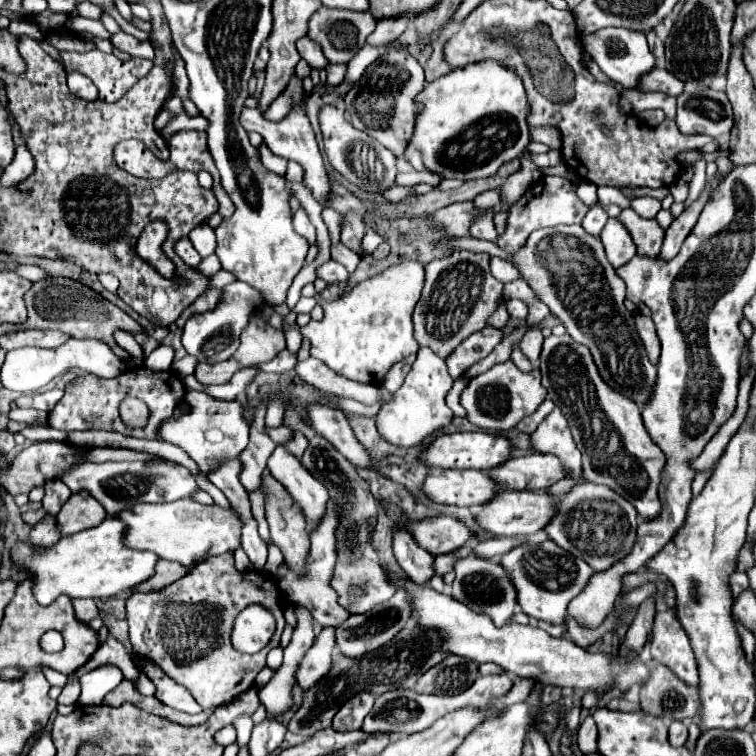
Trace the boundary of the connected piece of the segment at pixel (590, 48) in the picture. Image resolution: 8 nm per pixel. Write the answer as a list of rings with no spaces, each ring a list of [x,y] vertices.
[[[606,27],[606,29],[600,29],[586,37],[584,49],[614,83],[626,85],[626,91],[638,89],[642,75],[650,73],[656,67],[656,57],[648,49],[648,43],[646,43],[646,37],[642,35],[642,31],[632,31],[632,29],[624,29],[624,27]]]

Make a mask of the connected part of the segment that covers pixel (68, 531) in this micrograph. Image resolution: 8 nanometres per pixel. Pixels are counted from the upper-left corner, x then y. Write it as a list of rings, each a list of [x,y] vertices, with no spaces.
[[[76,491],[72,497],[64,503],[60,513],[56,515],[56,521],[62,529],[62,535],[72,535],[82,529],[90,529],[100,525],[108,517],[102,503],[98,503],[88,491]]]

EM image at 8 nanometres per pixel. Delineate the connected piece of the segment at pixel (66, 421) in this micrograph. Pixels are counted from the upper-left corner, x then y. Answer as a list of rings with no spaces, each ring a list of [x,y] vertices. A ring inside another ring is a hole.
[[[144,365],[130,367],[122,371],[114,379],[98,379],[92,375],[78,377],[74,381],[72,389],[66,389],[64,397],[58,401],[58,405],[48,415],[48,425],[60,431],[90,431],[90,429],[102,429],[102,431],[118,431],[122,435],[138,437],[138,439],[156,439],[158,429],[166,419],[172,417],[172,411],[176,409],[178,401],[184,399],[186,387],[180,383],[180,377],[174,371],[152,371]],[[124,397],[140,397],[152,411],[150,421],[144,429],[126,429],[124,423],[120,423],[118,405]]]

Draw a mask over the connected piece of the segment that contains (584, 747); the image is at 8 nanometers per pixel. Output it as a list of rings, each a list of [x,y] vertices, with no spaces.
[[[588,715],[578,729],[578,747],[582,753],[596,753],[596,723]]]

